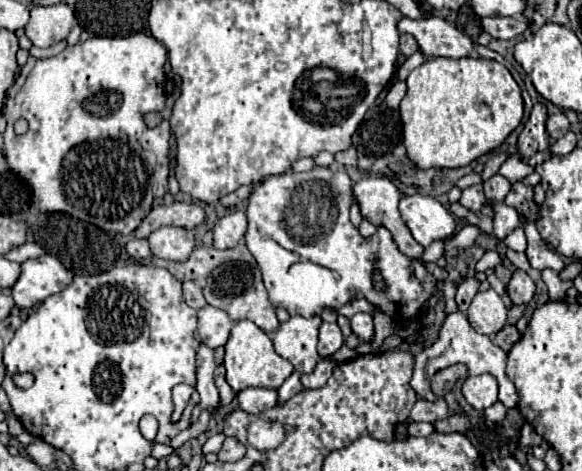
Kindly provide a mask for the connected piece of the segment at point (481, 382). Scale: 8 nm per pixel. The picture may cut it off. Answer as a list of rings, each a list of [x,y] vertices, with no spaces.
[[[491,374],[469,376],[463,384],[463,394],[475,410],[485,410],[497,402],[497,382]]]

